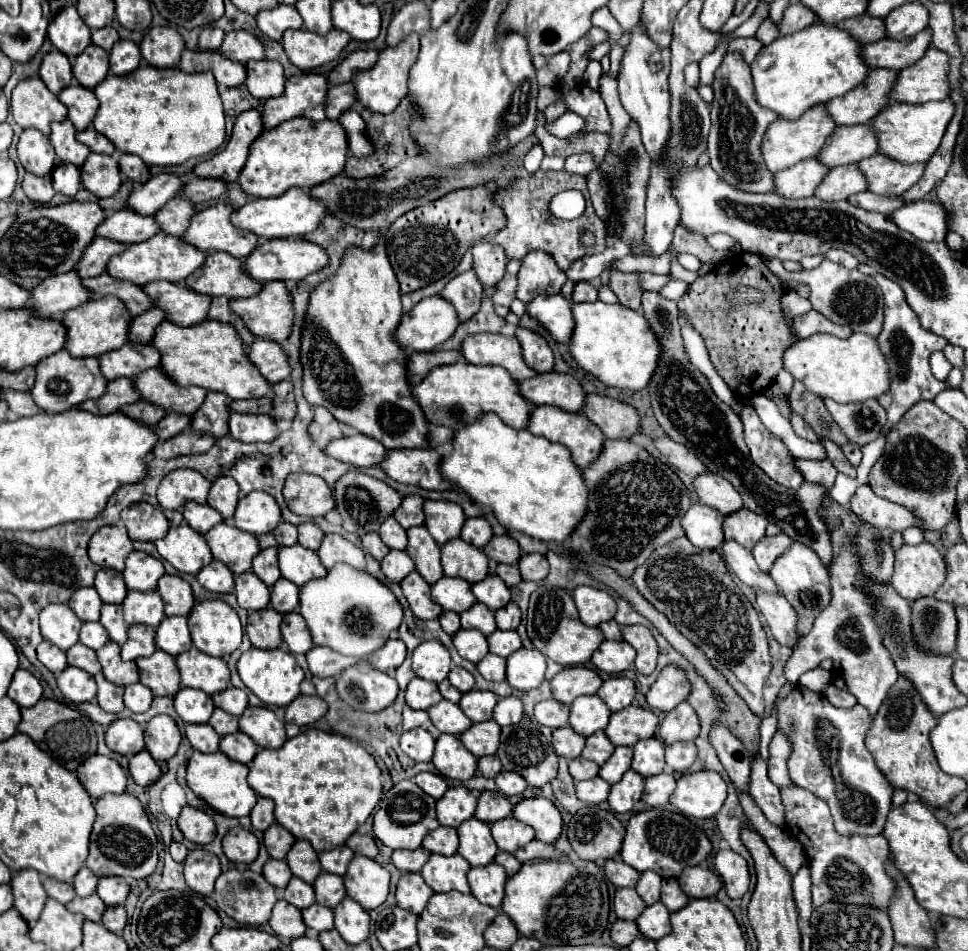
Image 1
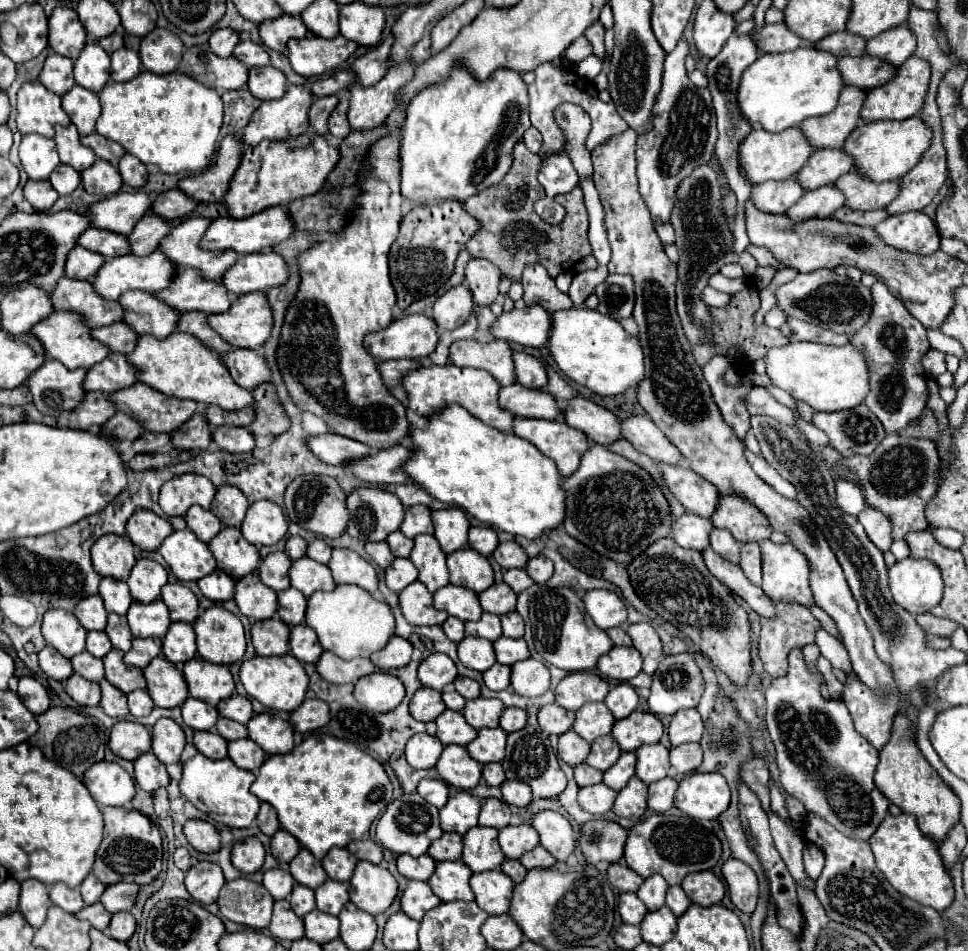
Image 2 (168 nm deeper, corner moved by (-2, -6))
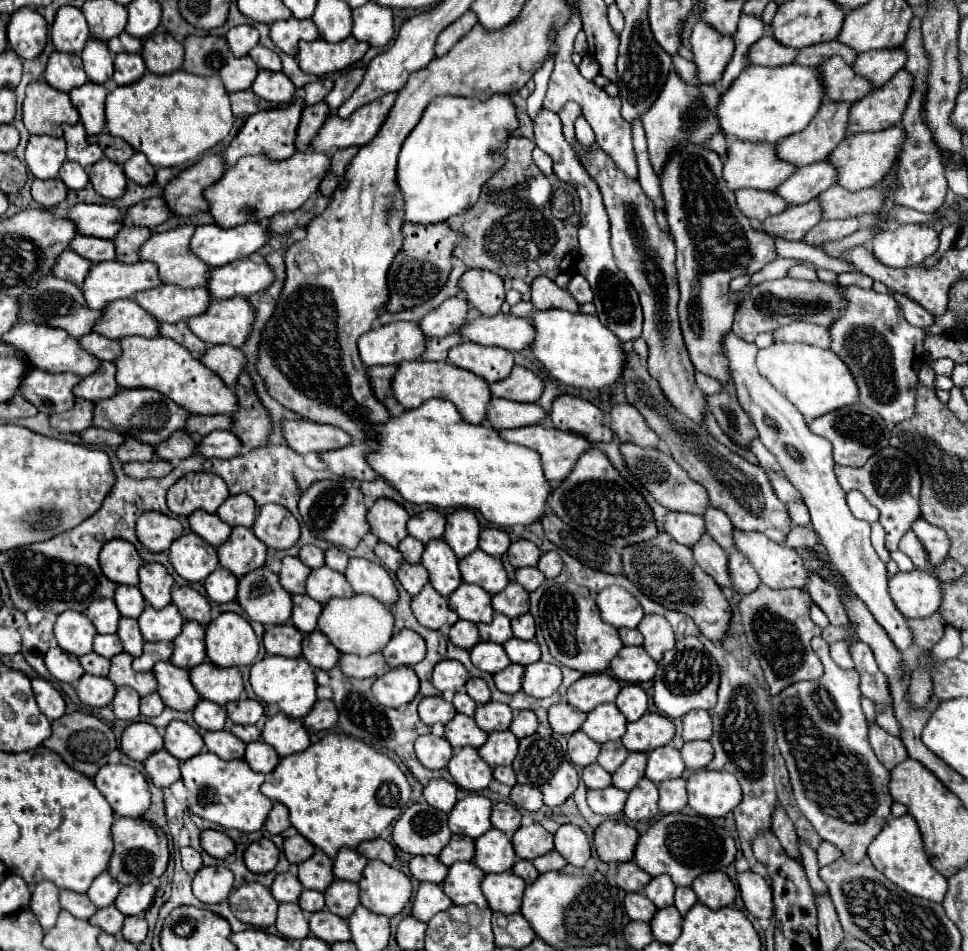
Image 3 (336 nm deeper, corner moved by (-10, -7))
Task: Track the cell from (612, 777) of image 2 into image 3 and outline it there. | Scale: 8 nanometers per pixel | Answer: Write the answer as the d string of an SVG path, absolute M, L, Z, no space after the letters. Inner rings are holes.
M630 753L628 759L612 775L612 785L622 791L632 791L636 783L644 777L646 759L646 753Z

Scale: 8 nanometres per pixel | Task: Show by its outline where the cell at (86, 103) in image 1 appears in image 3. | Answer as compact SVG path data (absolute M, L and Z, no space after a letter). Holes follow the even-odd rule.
M84 83L82 87L76 87L70 93L72 105L78 109L80 113L80 121L86 127L88 135L98 135L104 131L104 101L106 101L106 87L98 85L98 83Z

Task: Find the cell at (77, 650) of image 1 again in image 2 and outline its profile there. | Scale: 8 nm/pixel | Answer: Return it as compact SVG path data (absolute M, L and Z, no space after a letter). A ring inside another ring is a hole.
M82 652L82 654L76 654L72 658L72 666L74 666L74 672L92 680L92 682L100 682L104 678L104 666L102 666L102 660L100 658L94 658L90 652Z

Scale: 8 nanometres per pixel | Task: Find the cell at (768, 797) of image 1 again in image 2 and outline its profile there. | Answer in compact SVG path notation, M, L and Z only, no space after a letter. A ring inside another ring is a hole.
M770 812L770 830L772 830L776 850L780 852L782 860L784 860L788 872L792 874L792 878L796 880L796 884L814 892L814 880L804 872L804 864L802 864L804 840L798 834L794 834L794 830L774 812Z

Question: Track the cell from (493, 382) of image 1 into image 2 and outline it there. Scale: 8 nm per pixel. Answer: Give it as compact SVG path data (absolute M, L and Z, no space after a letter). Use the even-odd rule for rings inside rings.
M432 364L432 366L420 366L412 372L408 372L402 378L402 386L408 396L406 408L420 414L420 416L430 416L430 414L434 414L434 410L440 410L442 406L446 406L450 402L458 402L474 418L482 420L484 424L488 424L500 432L510 432L510 428L512 428L514 416L510 416L510 412L498 408L500 386L488 372L472 370L472 368L458 368L454 364L448 364L448 366L434 366Z

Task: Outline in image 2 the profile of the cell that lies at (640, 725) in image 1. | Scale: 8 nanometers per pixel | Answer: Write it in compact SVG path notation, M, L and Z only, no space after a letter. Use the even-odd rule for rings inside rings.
M632 712L628 718L618 720L612 728L612 736L622 751L636 751L642 744L660 742L664 726L658 716L650 712Z

